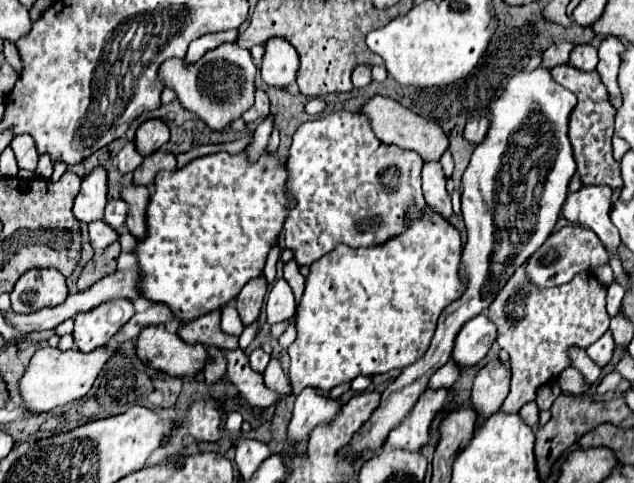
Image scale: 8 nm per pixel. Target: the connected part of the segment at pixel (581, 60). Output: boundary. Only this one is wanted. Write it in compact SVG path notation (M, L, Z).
M577 45L571 53L569 63L581 71L593 71L597 67L597 49L593 45Z

